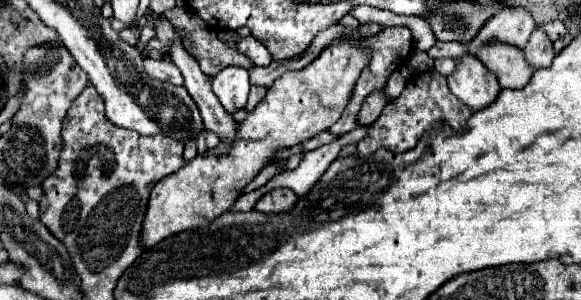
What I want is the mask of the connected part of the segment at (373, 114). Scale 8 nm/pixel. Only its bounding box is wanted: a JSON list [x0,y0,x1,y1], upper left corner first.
[358,88,388,124]

